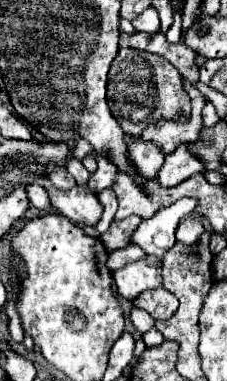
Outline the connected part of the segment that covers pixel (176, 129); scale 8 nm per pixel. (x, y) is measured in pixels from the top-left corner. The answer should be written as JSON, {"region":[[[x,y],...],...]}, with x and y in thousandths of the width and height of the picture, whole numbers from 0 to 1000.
{"region":[[[811,207],[811,234],[828,239],[828,249],[846,260],[837,312],[819,323],[696,318],[696,323],[643,333],[643,344],[626,349],[626,365],[652,365],[661,375],[696,375],[696,386],[714,386],[722,407],[749,407],[784,381],[802,381],[802,375],[855,375],[881,360],[881,339],[890,339],[881,291],[907,276],[916,260],[828,207]]]}

